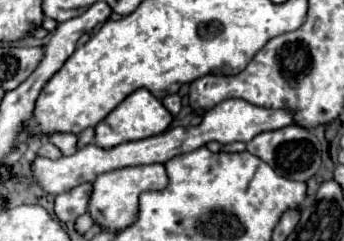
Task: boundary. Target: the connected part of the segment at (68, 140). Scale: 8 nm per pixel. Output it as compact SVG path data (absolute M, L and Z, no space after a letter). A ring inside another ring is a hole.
M49 133L49 135L45 135L45 139L51 141L53 145L57 145L63 151L63 155L73 155L77 151L77 137L73 133L65 133L65 135Z

